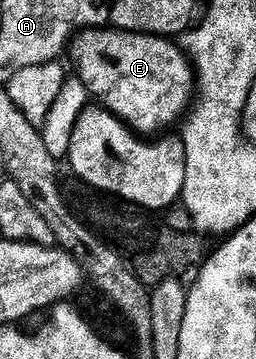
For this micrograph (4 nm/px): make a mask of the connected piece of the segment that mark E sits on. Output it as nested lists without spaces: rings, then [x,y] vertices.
[[[89,27],[73,38],[70,56],[89,96],[141,137],[156,137],[189,114],[197,94],[196,73],[179,42],[142,32]]]

